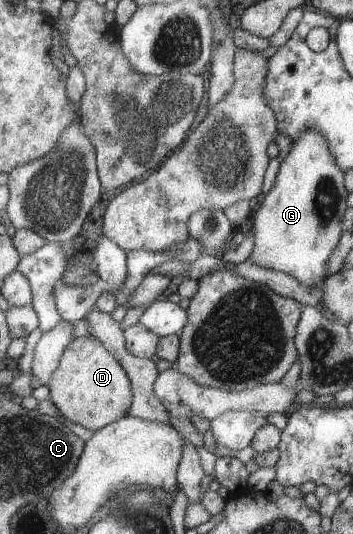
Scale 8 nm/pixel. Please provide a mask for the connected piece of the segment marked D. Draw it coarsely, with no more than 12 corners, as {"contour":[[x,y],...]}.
{"contour":[[90,334],[67,347],[47,387],[94,432],[127,416],[128,372]]}

